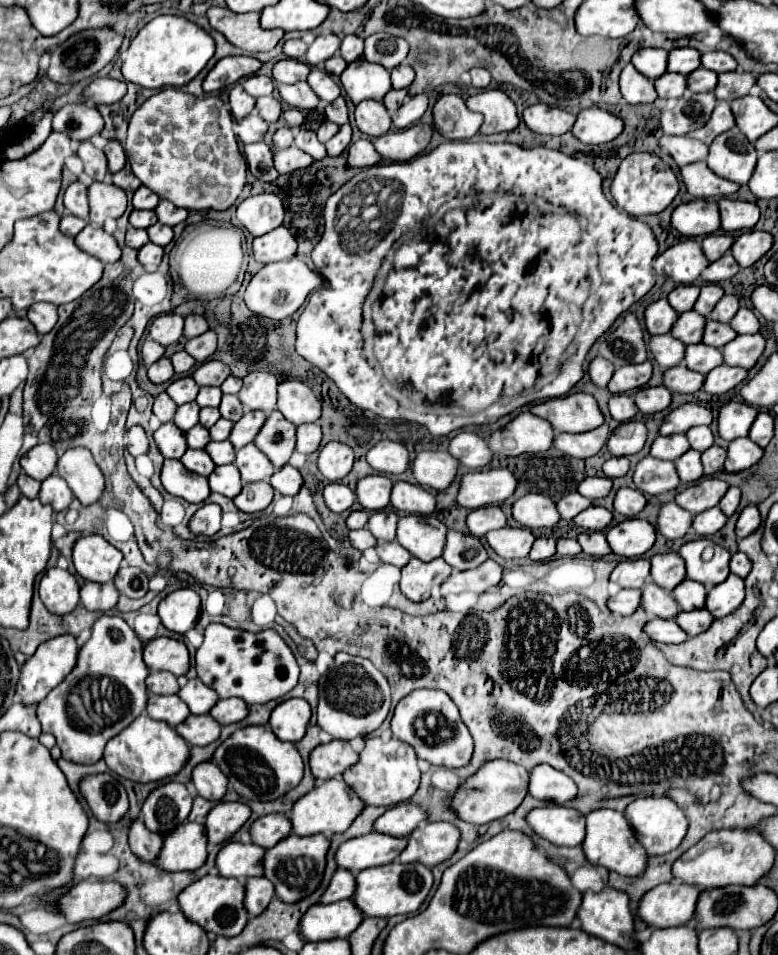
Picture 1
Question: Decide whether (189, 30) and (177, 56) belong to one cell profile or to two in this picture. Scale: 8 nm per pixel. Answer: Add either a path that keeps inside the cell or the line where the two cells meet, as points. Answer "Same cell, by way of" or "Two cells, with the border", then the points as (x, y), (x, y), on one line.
Same cell, by way of (180, 43)

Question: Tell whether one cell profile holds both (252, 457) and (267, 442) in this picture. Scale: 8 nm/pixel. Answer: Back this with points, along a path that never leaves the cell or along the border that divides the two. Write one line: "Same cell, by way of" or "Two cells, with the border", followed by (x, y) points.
Two cells, with the border (253, 443), (258, 450), (266, 454), (275, 469)

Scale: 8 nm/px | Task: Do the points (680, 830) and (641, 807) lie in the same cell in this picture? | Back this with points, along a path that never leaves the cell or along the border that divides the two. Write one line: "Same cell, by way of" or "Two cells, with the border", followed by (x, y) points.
Same cell, by way of (656, 825)

